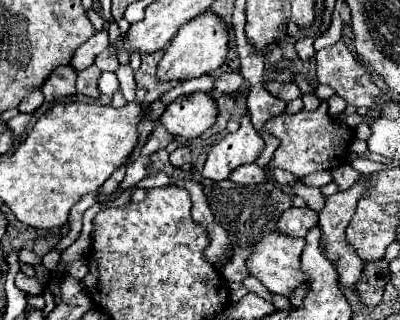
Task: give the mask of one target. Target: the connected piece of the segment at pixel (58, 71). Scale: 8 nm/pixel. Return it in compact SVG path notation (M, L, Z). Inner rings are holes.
M59 66L59 68L55 68L45 78L45 82L41 86L41 92L43 92L45 100L53 102L53 100L59 100L63 96L75 94L75 78L77 78L77 72L71 66Z

